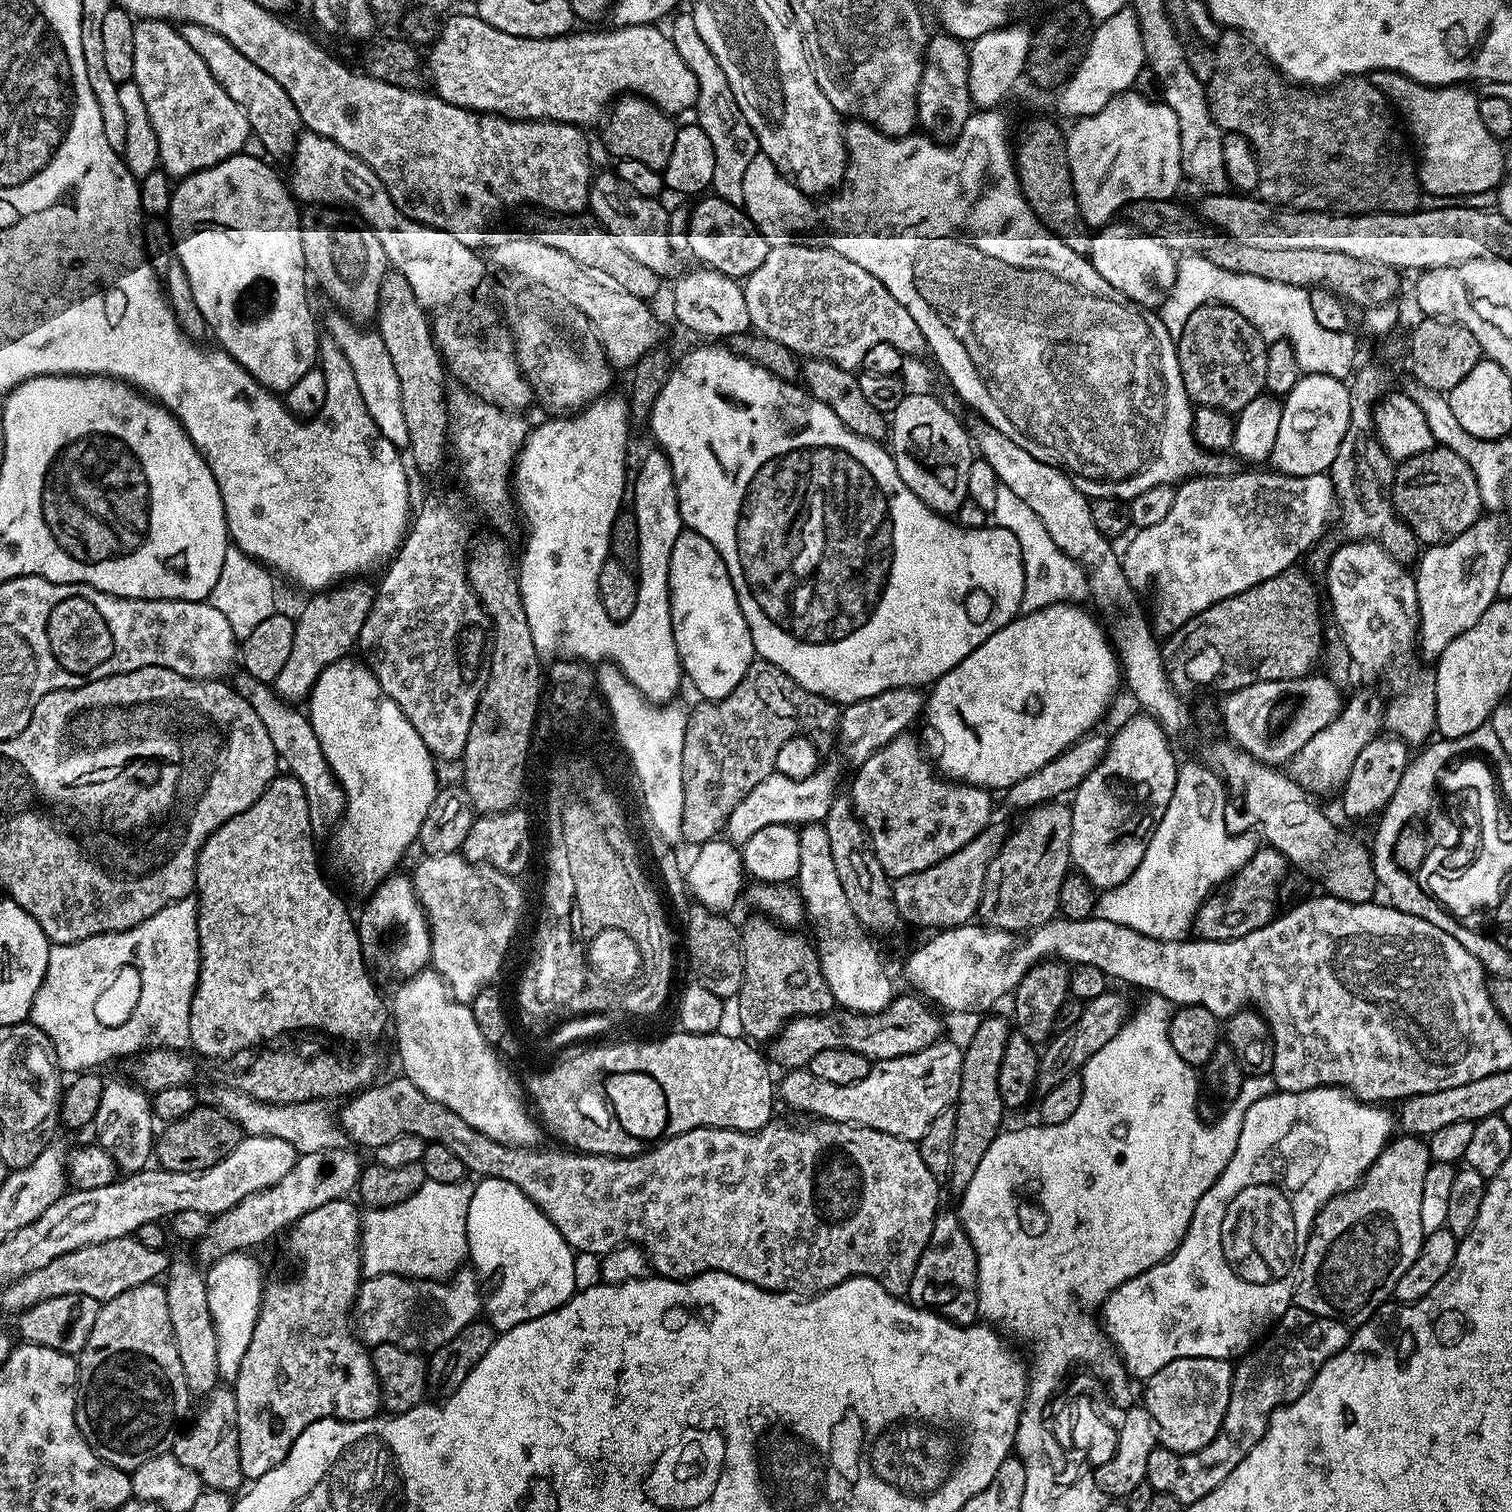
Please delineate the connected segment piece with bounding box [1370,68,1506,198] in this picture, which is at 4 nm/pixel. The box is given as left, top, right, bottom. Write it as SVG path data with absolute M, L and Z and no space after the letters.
M1380 68L1370 76L1371 82L1383 96L1387 96L1389 101L1398 109L1399 115L1408 119L1408 124L1412 127L1411 139L1420 143L1420 156L1418 152L1418 175L1420 187L1425 193L1432 196L1452 196L1455 198L1465 198L1476 195L1482 191L1490 191L1499 185L1506 175L1504 169L1504 152L1501 141L1486 130L1481 116L1478 114L1478 96L1472 93L1468 86L1460 84L1446 84L1443 86L1433 86L1431 84L1419 84L1416 80L1411 80L1400 72L1391 72L1385 68Z

